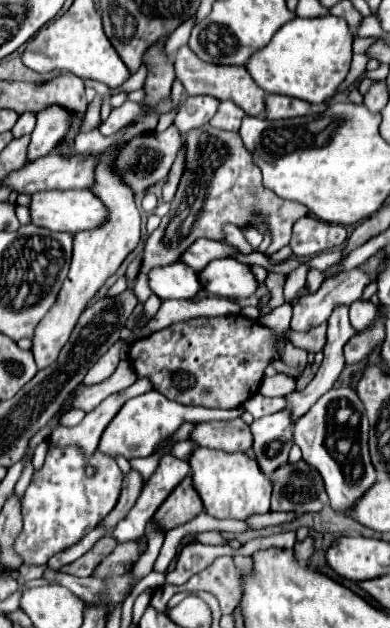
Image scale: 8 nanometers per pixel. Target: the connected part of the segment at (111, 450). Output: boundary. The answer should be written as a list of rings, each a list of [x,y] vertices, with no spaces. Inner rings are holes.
[[[148,391],[144,395],[128,399],[122,405],[122,409],[116,413],[116,417],[110,421],[110,425],[104,429],[100,443],[98,443],[98,451],[112,459],[122,455],[128,461],[136,459],[136,457],[148,457],[162,445],[162,441],[172,437],[182,423],[186,423],[186,421],[200,423],[200,421],[210,421],[210,419],[212,419],[212,411],[206,407],[182,405],[182,403],[166,399],[158,391]]]

